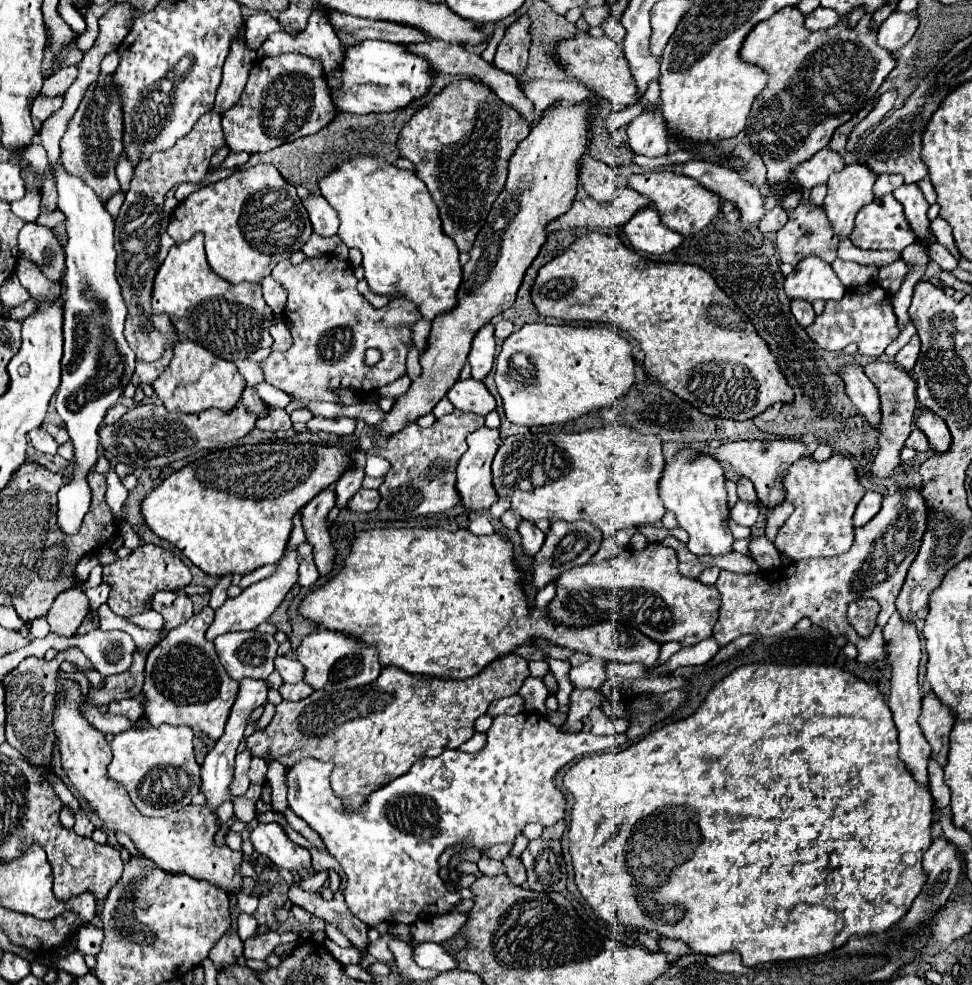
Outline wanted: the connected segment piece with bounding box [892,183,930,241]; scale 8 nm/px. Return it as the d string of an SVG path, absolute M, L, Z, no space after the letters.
M900 185L900 189L896 189L894 193L894 199L898 199L902 205L904 205L904 215L906 219L910 221L916 237L920 241L928 241L930 233L928 233L928 227L930 227L930 221L926 217L926 211L928 211L928 201L924 199L922 191L918 185Z

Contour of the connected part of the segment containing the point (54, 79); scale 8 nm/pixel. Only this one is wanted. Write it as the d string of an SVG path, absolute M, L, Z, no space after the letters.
M74 65L64 67L64 69L60 69L58 73L50 75L50 77L44 81L44 89L42 89L40 93L42 93L44 97L62 95L62 93L72 85L72 81L76 79L76 75L78 75L78 71L76 71Z

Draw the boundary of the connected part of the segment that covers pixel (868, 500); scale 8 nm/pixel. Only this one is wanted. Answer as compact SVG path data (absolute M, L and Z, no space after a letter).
M868 491L862 497L862 501L858 503L856 513L854 513L854 527L866 525L880 511L880 499L882 499L882 495L876 491Z

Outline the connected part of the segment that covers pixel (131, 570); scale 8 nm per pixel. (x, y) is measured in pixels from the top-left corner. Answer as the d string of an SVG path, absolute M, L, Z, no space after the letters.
M142 545L136 553L126 559L118 559L102 567L102 581L112 587L108 605L116 615L132 617L152 609L152 597L156 591L180 591L190 585L192 575L186 563L172 551L166 551L156 545Z

